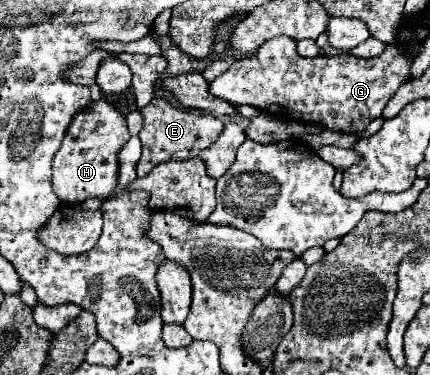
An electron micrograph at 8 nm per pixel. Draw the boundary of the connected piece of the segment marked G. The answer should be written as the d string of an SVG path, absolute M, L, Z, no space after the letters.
M276 36L264 42L252 56L236 60L224 74L220 74L214 82L210 82L210 92L232 104L238 106L248 104L262 112L270 112L280 120L316 124L340 134L356 134L362 132L374 118L382 116L382 110L388 104L388 100L396 94L396 90L404 82L410 80L410 66L412 66L410 54L406 54L402 46L396 46L396 42L388 44L386 50L374 58L358 58L352 54L304 58L298 54L294 38Z

